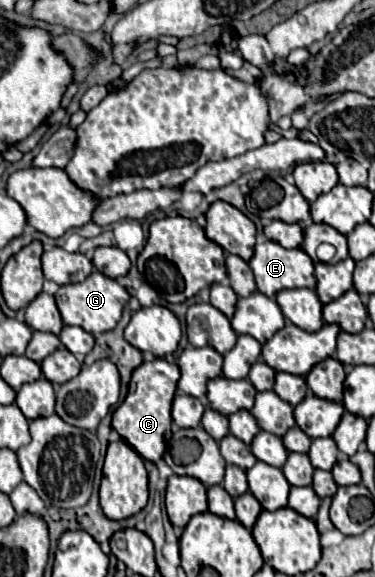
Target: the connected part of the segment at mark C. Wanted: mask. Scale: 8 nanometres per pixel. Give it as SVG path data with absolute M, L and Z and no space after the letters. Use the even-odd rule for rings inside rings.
M156 358L152 362L142 362L130 380L128 394L124 402L112 414L112 428L126 440L144 460L158 462L166 452L166 444L170 440L170 406L176 392L176 382L180 378L180 370L176 364L170 364L164 358Z

